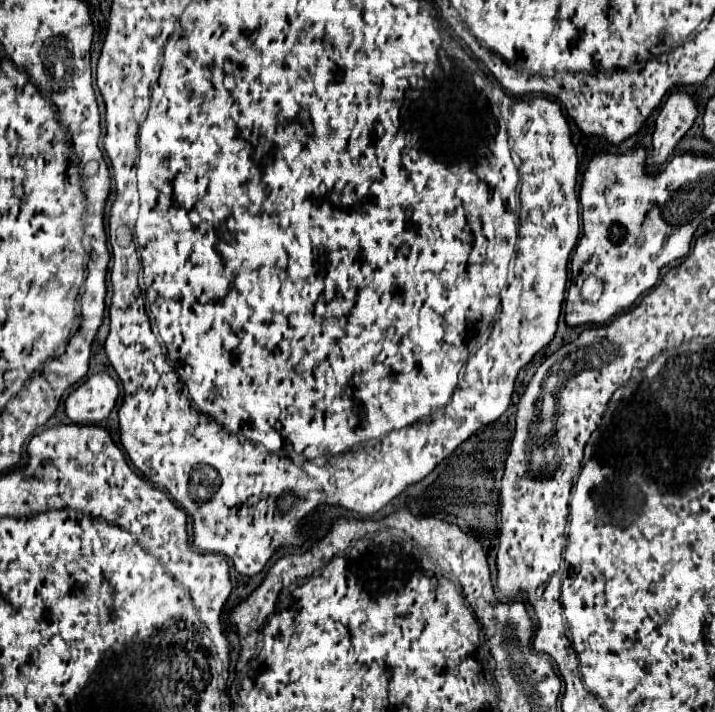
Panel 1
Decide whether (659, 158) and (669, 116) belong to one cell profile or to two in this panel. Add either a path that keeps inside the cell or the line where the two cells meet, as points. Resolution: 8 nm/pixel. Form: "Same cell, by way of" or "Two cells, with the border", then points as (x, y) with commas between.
Same cell, by way of (662, 156)

